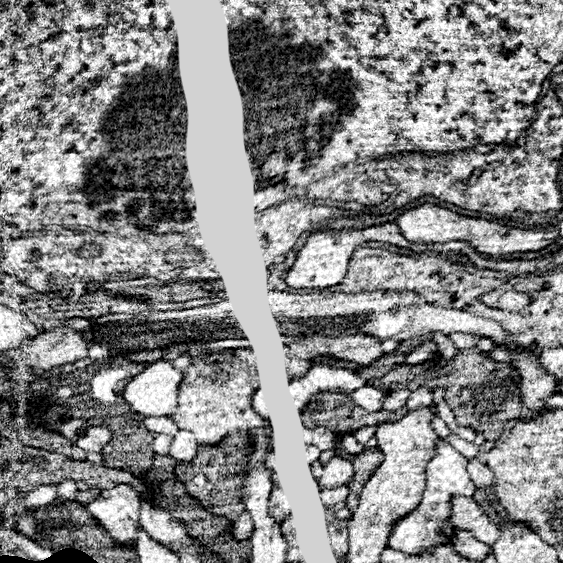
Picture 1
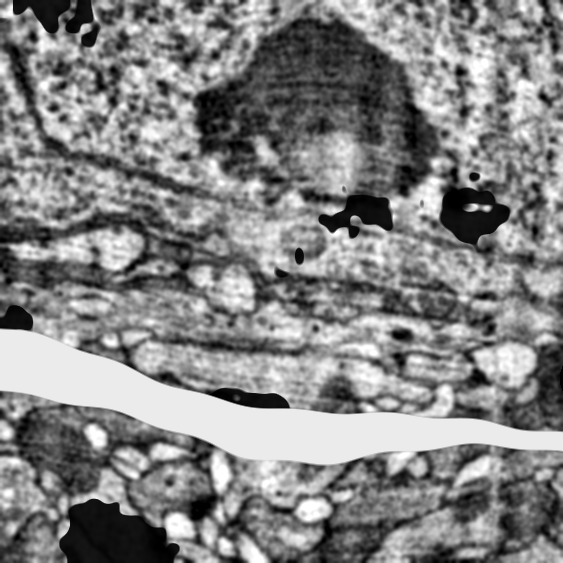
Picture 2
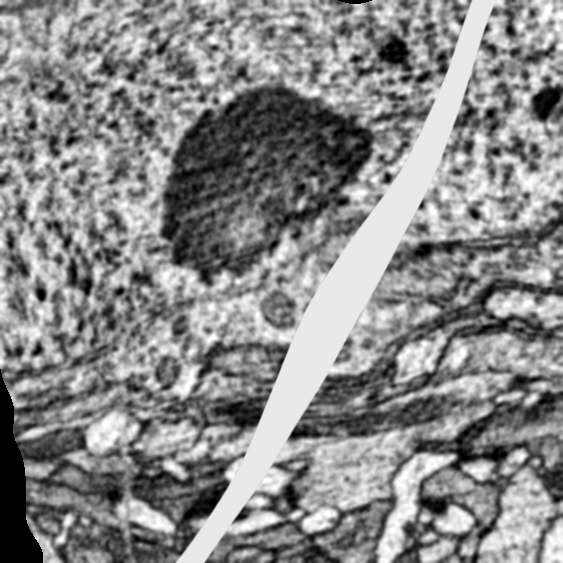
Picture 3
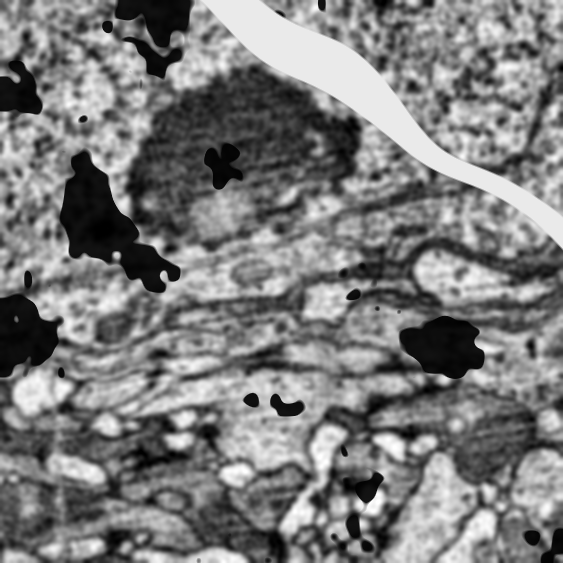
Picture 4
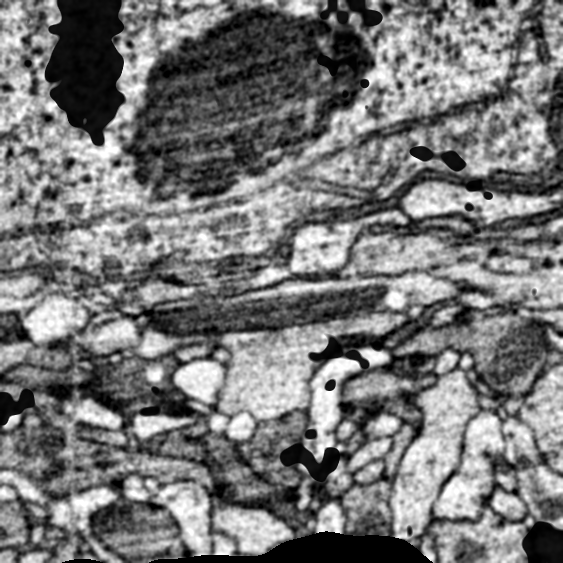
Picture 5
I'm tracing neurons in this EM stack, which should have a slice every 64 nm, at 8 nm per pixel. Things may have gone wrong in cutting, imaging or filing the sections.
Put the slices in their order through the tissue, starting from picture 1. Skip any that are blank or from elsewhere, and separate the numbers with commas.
1, 5, 3, 4, 2

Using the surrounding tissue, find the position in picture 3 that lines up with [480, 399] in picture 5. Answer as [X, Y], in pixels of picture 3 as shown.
[550, 496]

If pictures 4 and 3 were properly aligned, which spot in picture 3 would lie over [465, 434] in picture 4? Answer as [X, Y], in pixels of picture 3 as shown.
[553, 453]

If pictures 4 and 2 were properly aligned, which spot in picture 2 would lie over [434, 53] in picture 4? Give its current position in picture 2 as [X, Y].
[142, 49]

